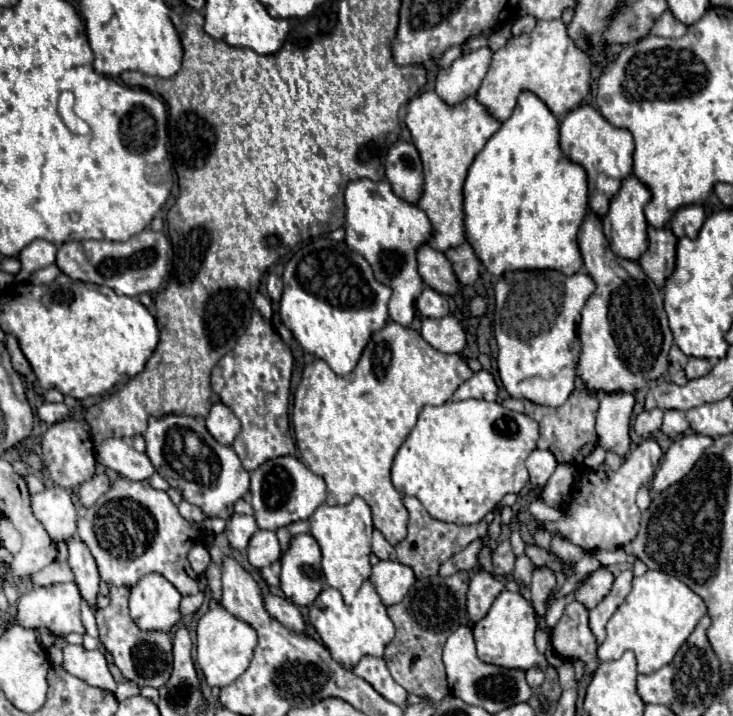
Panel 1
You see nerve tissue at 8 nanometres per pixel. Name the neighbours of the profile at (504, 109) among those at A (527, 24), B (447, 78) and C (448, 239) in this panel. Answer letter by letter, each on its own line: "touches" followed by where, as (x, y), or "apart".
A: touches (526, 32)
B: touches (485, 74)
C: touches (487, 109)

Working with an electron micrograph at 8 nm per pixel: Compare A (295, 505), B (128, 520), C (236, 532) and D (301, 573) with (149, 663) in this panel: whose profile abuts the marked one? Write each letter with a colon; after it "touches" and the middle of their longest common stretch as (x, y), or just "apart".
A: apart
B: touches (120, 585)
C: apart
D: apart

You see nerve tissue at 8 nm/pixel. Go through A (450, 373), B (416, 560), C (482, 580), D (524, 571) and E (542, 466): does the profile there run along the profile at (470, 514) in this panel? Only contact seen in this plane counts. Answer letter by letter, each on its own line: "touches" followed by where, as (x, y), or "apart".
A: touches (405, 440)
B: touches (435, 517)
C: apart
D: apart
E: touches (527, 468)

